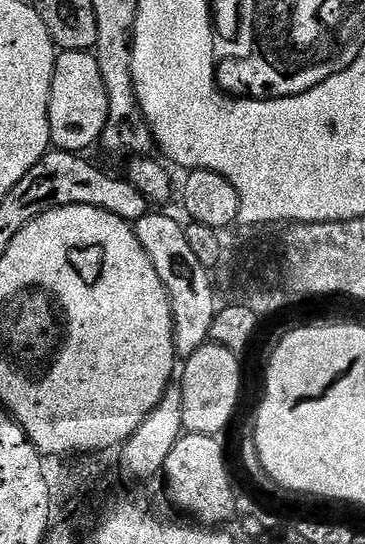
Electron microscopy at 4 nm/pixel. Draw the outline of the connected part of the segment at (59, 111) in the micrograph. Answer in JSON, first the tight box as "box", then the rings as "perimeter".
{"box":[49,51,109,153],"perimeter":[[[59,51],[55,56],[53,85],[49,93],[49,129],[51,130],[51,147],[57,151],[74,151],[87,153],[91,146],[98,144],[103,137],[103,130],[109,117],[109,90],[105,71],[99,68],[96,56],[89,51]]]}

